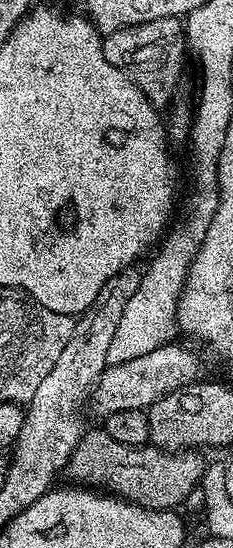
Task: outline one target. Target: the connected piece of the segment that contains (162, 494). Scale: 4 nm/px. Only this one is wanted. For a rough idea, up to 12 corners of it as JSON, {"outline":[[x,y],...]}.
{"outline":[[84,431],[75,486],[158,512],[202,482],[199,450],[125,446]]}

